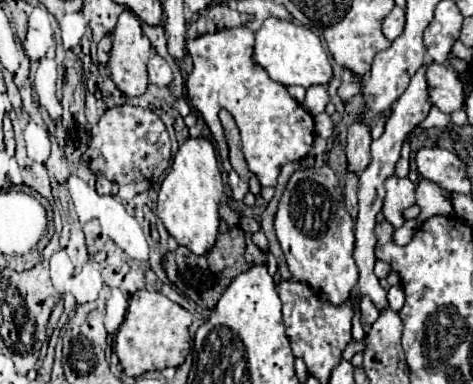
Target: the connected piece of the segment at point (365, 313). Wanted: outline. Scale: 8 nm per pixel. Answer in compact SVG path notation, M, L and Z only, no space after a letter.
M362 296L362 300L360 300L360 322L362 324L374 324L378 320L378 316L380 314L378 314L376 306L372 304L372 300Z

